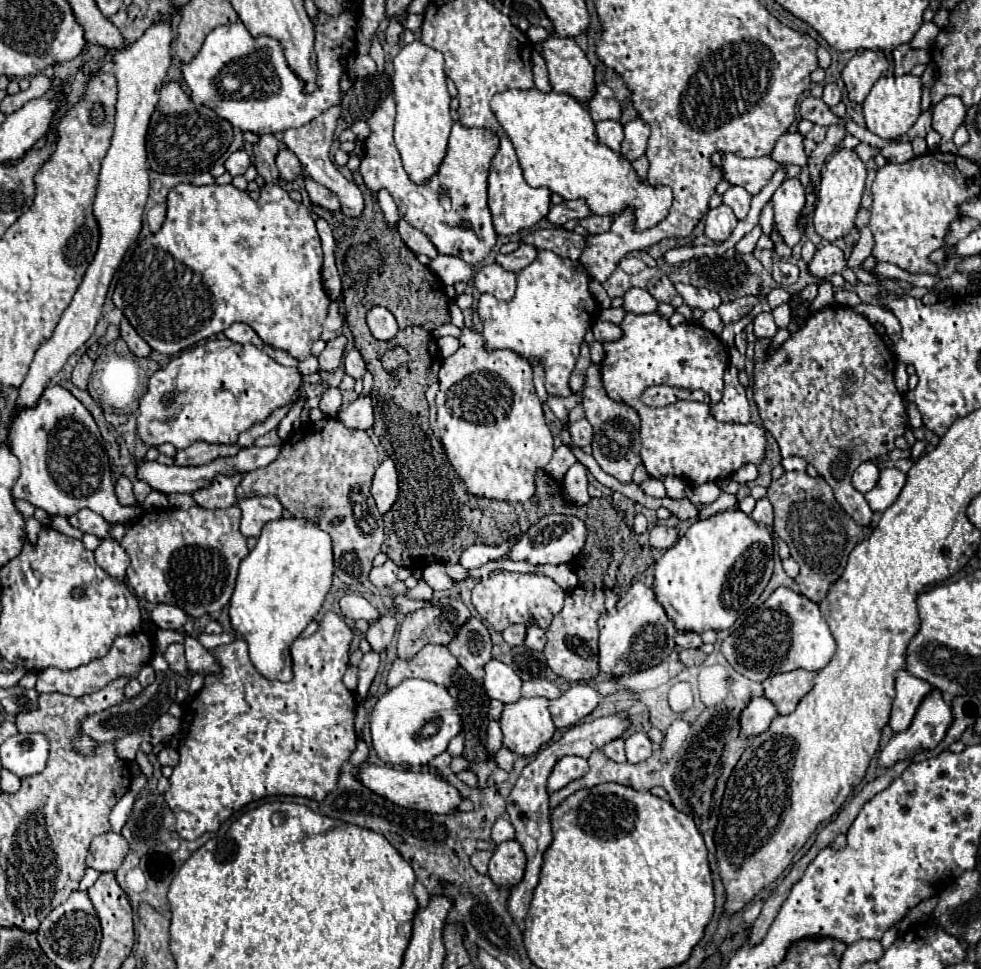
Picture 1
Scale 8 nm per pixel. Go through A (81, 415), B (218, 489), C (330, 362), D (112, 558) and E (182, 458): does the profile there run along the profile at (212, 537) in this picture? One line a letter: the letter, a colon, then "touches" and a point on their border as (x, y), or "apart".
A: touches (135, 520)
B: touches (215, 508)
C: apart
D: touches (129, 559)
E: apart

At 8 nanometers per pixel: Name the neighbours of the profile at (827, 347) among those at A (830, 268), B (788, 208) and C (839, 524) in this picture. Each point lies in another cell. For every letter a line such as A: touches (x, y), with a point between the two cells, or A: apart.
A: apart
B: apart
C: touches (841, 505)

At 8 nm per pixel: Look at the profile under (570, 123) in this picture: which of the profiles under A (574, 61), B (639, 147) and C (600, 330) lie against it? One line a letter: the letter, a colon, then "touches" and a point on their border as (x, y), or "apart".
A: touches (569, 95)
B: touches (623, 158)
C: apart

